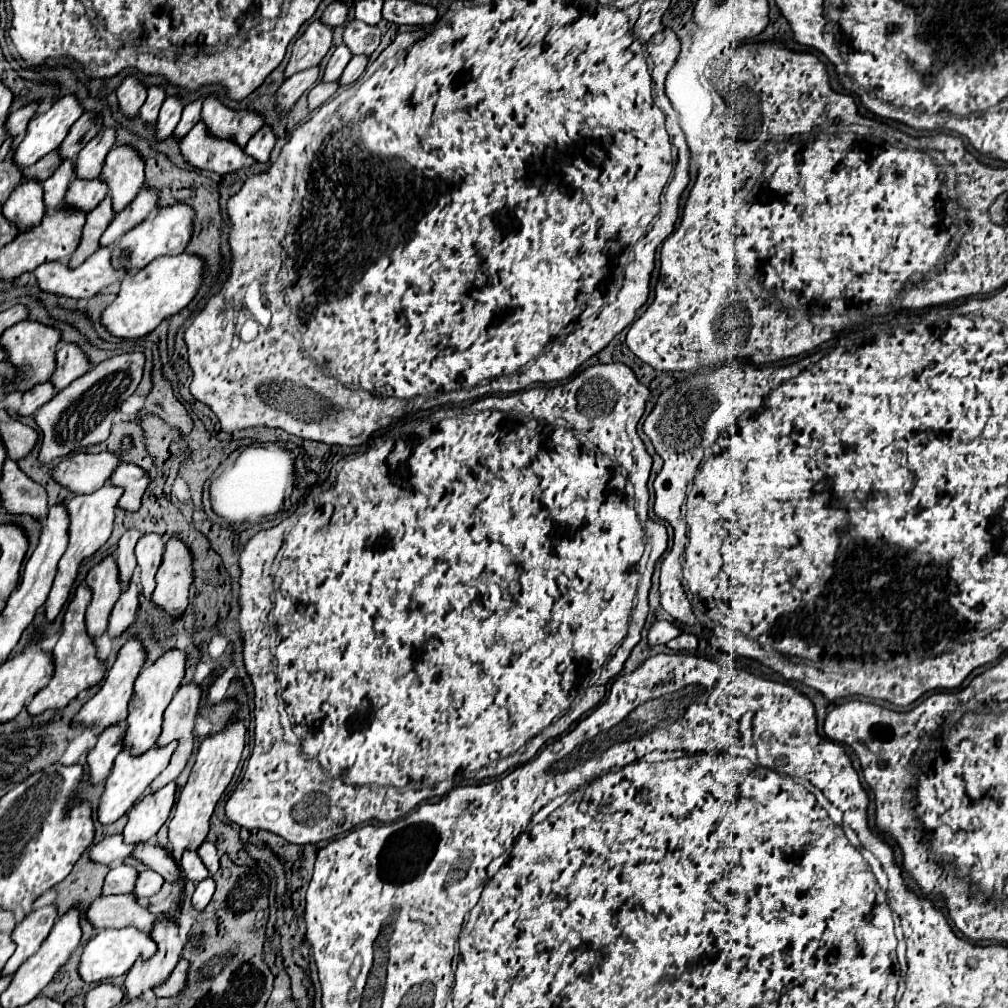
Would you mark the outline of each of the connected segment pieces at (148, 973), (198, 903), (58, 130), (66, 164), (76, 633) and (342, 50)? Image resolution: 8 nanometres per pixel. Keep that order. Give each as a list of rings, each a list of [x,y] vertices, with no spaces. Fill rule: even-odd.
[[[160,921],[150,931],[154,941],[158,943],[158,953],[148,961],[138,961],[126,977],[126,997],[130,1001],[140,999],[146,989],[154,989],[162,985],[174,971],[180,961],[184,943],[178,939],[178,923],[176,921]]]
[[[212,877],[196,883],[196,891],[192,895],[192,907],[198,909],[198,911],[202,911],[210,903],[210,899],[214,895],[214,889],[216,889],[216,885],[214,885]]]
[[[64,95],[50,107],[50,111],[36,115],[28,125],[24,141],[14,153],[18,167],[30,167],[46,153],[58,149],[68,135],[68,129],[78,121],[82,113],[84,107],[76,95]]]
[[[66,159],[56,169],[56,173],[42,183],[46,211],[52,211],[52,209],[62,205],[62,195],[66,195],[66,187],[70,185],[72,179],[74,179],[74,161]]]
[[[80,583],[78,589],[76,589],[76,595],[70,601],[70,605],[66,609],[66,615],[64,615],[62,637],[54,647],[56,673],[50,679],[50,683],[42,691],[38,691],[38,695],[34,695],[32,703],[28,705],[30,715],[38,715],[46,709],[60,709],[60,707],[68,705],[82,689],[92,687],[98,681],[102,681],[102,677],[106,673],[106,663],[102,659],[98,659],[96,641],[94,641],[94,637],[90,637],[86,633],[86,609],[90,605],[90,597],[92,597],[92,591],[86,587],[86,583]]]
[[[340,45],[336,47],[336,51],[332,53],[328,65],[326,65],[326,71],[324,71],[324,81],[334,81],[334,79],[340,79],[344,67],[348,65],[348,59],[352,57],[350,49],[346,45]]]

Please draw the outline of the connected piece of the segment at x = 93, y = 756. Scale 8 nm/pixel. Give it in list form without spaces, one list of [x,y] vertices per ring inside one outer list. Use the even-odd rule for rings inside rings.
[[[116,723],[114,727],[108,727],[98,737],[96,747],[88,753],[88,769],[92,783],[100,783],[110,775],[114,759],[122,751],[122,731],[126,731],[126,723]]]

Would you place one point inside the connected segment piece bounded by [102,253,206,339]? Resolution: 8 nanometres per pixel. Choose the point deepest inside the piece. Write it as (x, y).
(147, 297)

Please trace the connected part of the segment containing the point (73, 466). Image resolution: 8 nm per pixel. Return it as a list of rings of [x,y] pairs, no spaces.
[[[114,451],[102,453],[76,453],[72,457],[62,459],[54,469],[54,479],[70,489],[74,495],[92,493],[100,489],[114,467],[120,465],[120,455]]]

